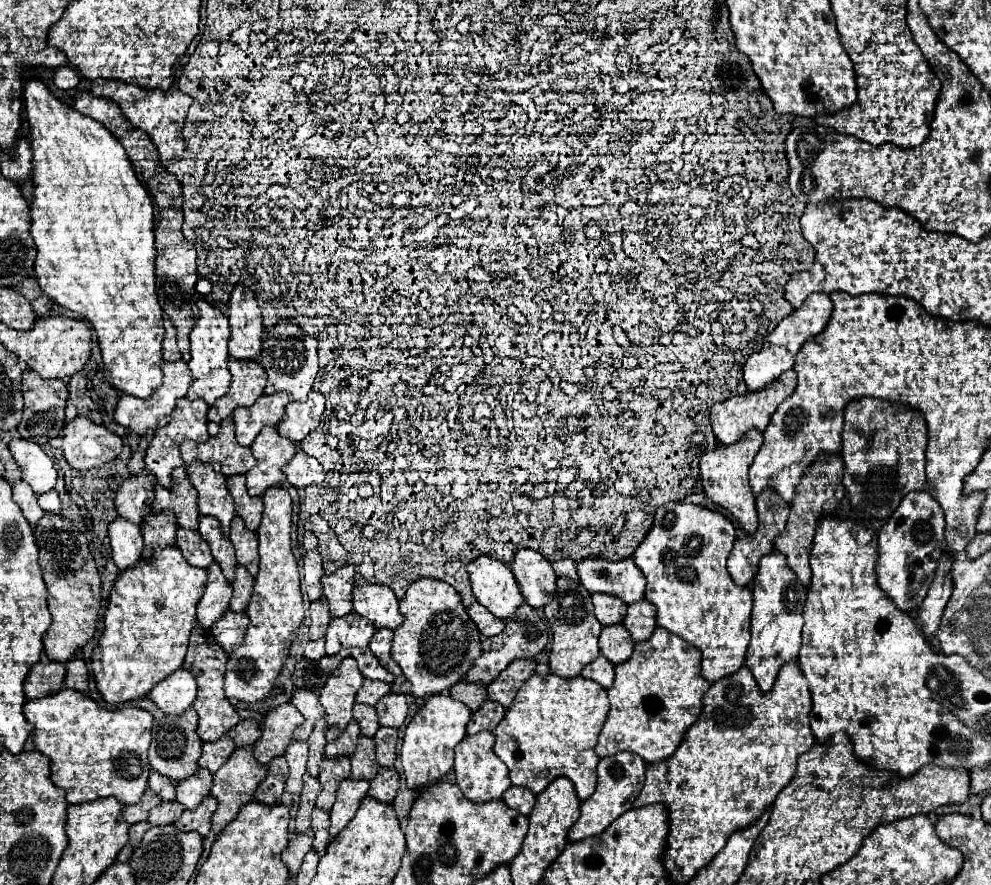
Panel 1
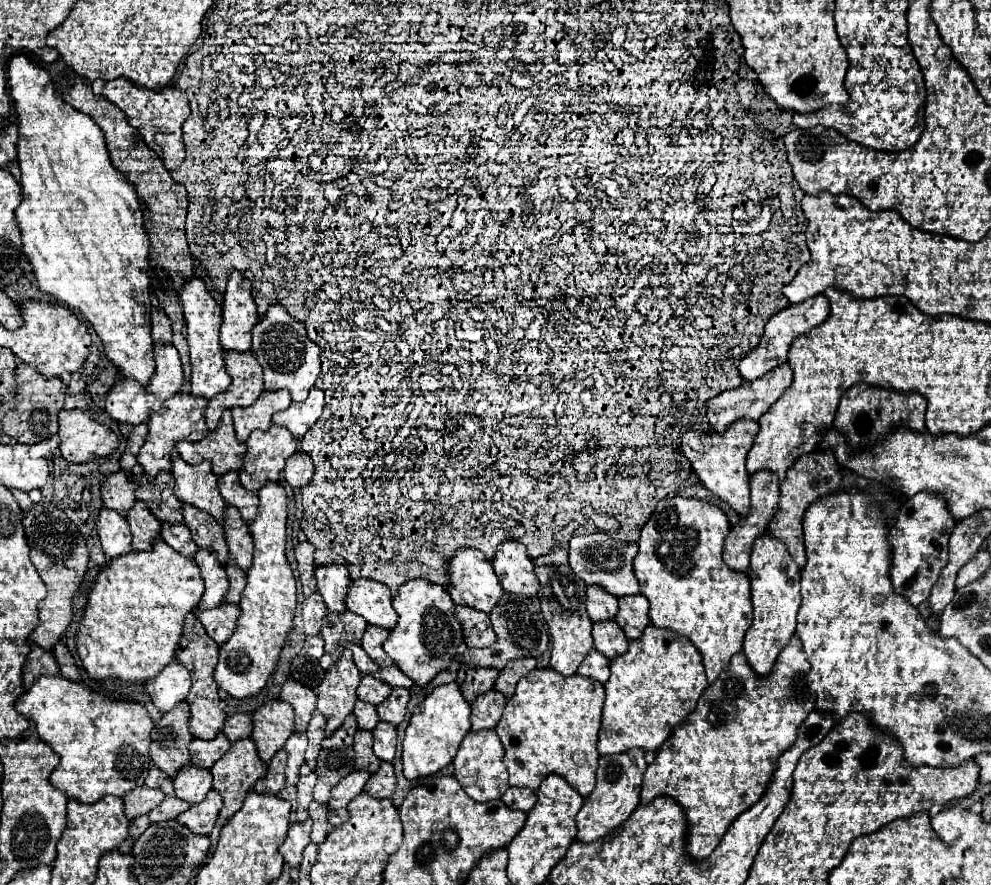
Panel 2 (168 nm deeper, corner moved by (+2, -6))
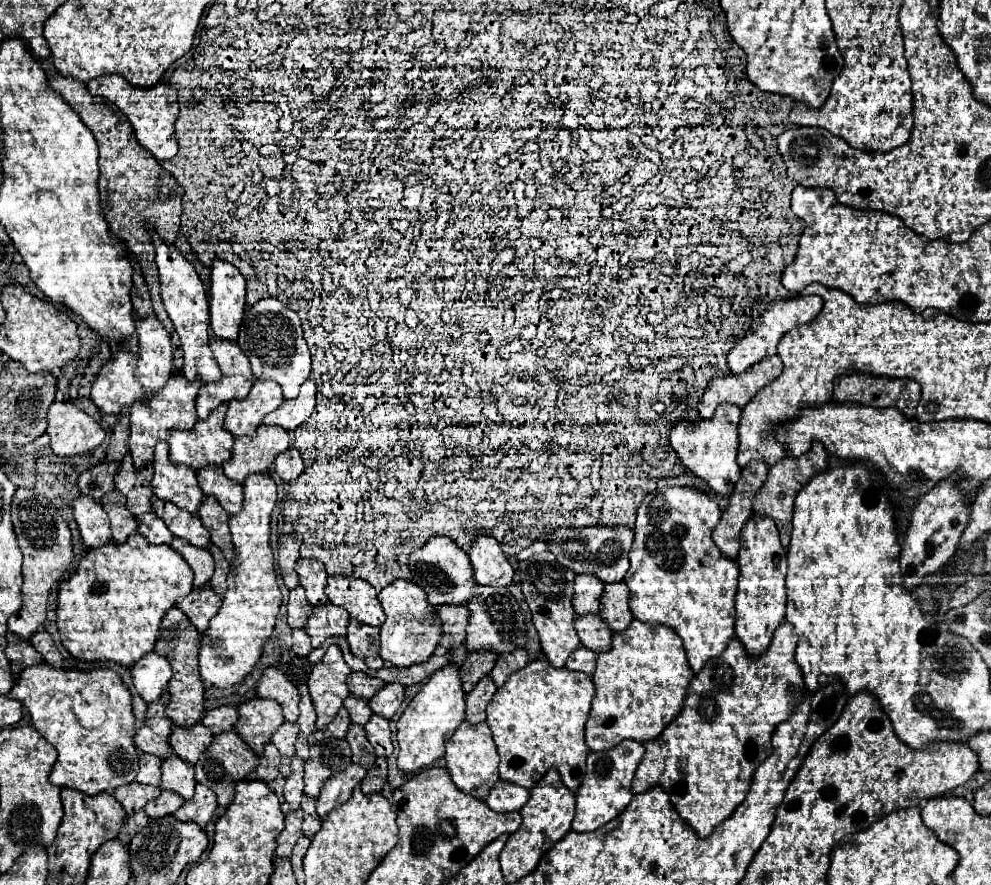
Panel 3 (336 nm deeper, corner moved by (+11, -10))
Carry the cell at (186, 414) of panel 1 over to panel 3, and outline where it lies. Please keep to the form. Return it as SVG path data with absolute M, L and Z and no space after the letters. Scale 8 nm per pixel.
M173 370L171 378L167 380L167 384L155 392L147 404L137 400L131 406L131 416L129 416L129 454L133 458L133 466L141 468L141 464L151 462L153 460L153 448L157 444L157 440L167 440L169 438L169 430L173 428L181 428L181 430L189 430L193 428L193 424L197 422L197 412L195 412L195 396L201 384L189 382L181 370Z

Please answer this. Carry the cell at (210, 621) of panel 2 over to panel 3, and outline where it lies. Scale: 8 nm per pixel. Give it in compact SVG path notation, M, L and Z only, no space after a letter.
M209 584L193 588L187 596L177 600L177 608L181 608L189 616L189 620L199 632L205 632L211 616L217 614L219 606L221 606L221 596L217 596Z

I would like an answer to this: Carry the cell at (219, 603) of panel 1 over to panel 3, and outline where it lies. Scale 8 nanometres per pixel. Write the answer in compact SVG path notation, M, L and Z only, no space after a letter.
M173 538L169 542L169 546L173 550L177 550L187 560L187 564L193 568L193 572L195 572L195 586L203 586L203 584L207 584L211 580L215 564L213 564L211 554L205 548L193 546L193 544L189 544L187 540L181 540L181 538Z

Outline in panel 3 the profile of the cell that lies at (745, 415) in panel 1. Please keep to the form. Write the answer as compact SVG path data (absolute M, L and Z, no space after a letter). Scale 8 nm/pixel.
M771 356L765 358L757 364L753 364L749 370L745 370L743 374L729 374L729 376L715 376L709 386L705 388L705 394L701 396L697 408L701 418L709 418L713 416L717 404L721 402L731 402L739 408L743 408L755 394L759 388L767 386L769 382L773 382L783 370L781 358L779 356Z

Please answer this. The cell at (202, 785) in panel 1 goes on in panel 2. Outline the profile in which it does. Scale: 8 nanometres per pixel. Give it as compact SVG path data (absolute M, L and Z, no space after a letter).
M188 764L174 776L174 792L180 800L186 800L190 806L200 804L204 796L212 790L212 774L208 770L196 768L194 764Z

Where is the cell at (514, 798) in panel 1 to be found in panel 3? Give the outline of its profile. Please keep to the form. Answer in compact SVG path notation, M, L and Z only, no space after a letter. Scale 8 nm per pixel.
M499 780L489 792L489 796L485 798L485 802L495 812L517 812L527 804L527 796L529 792L525 788L513 782Z

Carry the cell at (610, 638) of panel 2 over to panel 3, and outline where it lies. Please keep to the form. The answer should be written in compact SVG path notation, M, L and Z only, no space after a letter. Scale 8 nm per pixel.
M585 614L575 616L575 630L581 638L581 644L593 650L595 654L607 652L611 648L611 630L609 626L599 618L599 614Z

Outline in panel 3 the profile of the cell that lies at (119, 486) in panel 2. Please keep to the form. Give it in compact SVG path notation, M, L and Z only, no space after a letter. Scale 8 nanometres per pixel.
M101 462L97 466L91 466L89 470L81 472L81 476L77 480L79 490L83 494L91 496L93 500L101 502L101 496L115 490L113 476L117 470L119 470L119 462Z

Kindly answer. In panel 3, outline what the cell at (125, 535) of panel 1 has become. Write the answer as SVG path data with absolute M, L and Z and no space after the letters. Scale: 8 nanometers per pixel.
M85 494L75 498L73 516L79 526L83 544L87 548L97 548L111 540L111 528L109 528L109 520L105 520L105 510L93 498Z

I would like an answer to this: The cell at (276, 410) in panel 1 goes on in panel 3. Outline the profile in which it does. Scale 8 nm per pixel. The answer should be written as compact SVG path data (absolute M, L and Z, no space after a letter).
M257 380L245 400L231 400L225 414L225 430L237 436L255 436L263 416L283 402L281 386L273 380Z

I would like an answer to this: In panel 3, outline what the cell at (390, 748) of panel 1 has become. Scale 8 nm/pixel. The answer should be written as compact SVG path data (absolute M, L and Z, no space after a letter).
M373 714L371 720L365 724L365 732L367 732L367 740L373 744L377 756L387 756L389 758L393 754L389 720L385 720L383 716Z

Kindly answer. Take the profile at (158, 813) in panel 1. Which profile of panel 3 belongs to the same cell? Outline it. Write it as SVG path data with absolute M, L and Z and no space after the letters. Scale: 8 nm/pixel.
M163 790L159 798L151 800L147 806L145 806L145 812L149 818L159 818L159 816L165 816L165 814L173 814L185 800L177 794L177 792L167 792Z

